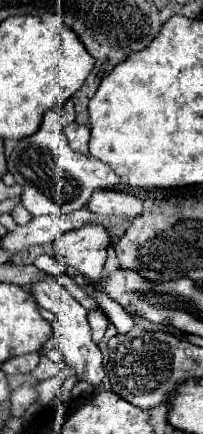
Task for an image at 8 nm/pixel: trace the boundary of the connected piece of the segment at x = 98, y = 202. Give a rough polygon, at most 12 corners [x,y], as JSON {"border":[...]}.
{"border":[[100,189],[88,209],[100,215],[140,215],[144,201]]}

